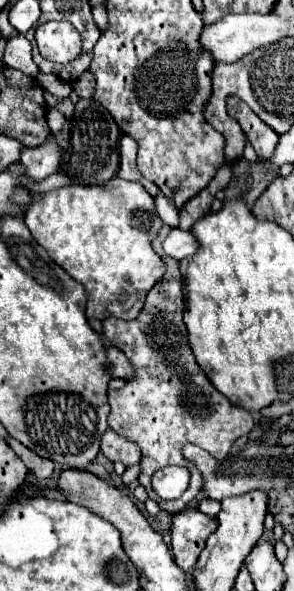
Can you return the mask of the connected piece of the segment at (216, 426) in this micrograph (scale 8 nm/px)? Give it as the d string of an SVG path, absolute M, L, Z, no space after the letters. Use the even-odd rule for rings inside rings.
M164 225L162 231L158 233L158 237L154 239L154 251L162 257L162 261L166 263L166 275L162 281L158 281L154 285L154 289L148 293L146 297L146 305L144 309L140 311L138 319L134 321L122 321L122 319L116 319L116 317L108 317L102 321L104 325L104 335L106 339L118 347L122 353L126 353L126 357L132 361L134 369L136 369L136 377L132 381L126 383L126 387L118 389L118 391L108 391L108 403L110 403L110 415L108 415L108 427L112 431L116 431L118 435L126 437L128 441L136 443L142 451L142 459L140 459L140 485L146 489L148 497L154 499L160 509L168 511L168 513L178 513L182 511L184 507L190 505L190 501L196 499L196 495L200 493L200 487L202 487L202 475L200 471L196 471L196 467L182 455L182 445L186 443L194 443L198 447L202 447L204 451L208 451L212 457L216 459L224 459L232 447L232 443L250 433L250 429L254 427L254 419L252 415L246 411L246 409L240 409L240 407L234 407L210 381L208 377L204 375L204 371L198 367L196 359L194 359L194 353L188 345L188 333L186 333L186 325L182 321L182 313L184 313L184 293L182 293L182 275L180 275L180 261L178 259L172 259L172 257L166 257L164 255L164 249L160 247L160 243L168 237L168 231L170 227ZM168 465L180 465L180 467L186 467L190 471L190 487L186 489L186 493L180 497L180 499L174 499L174 501L164 501L160 499L154 489L150 487L150 477L158 471L158 469L164 469Z

